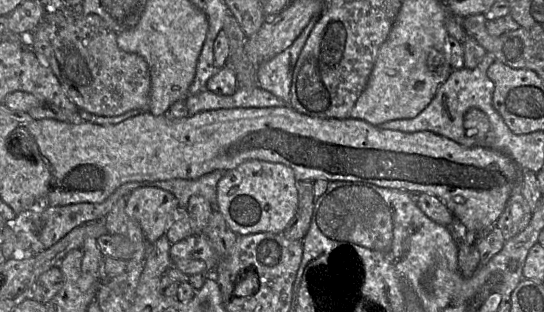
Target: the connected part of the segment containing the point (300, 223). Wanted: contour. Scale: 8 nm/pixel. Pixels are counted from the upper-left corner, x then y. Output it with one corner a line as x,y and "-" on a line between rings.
301,180
296,182
298,189
298,207
295,216
283,231
290,240
301,240
307,234
314,209
315,197
313,182

